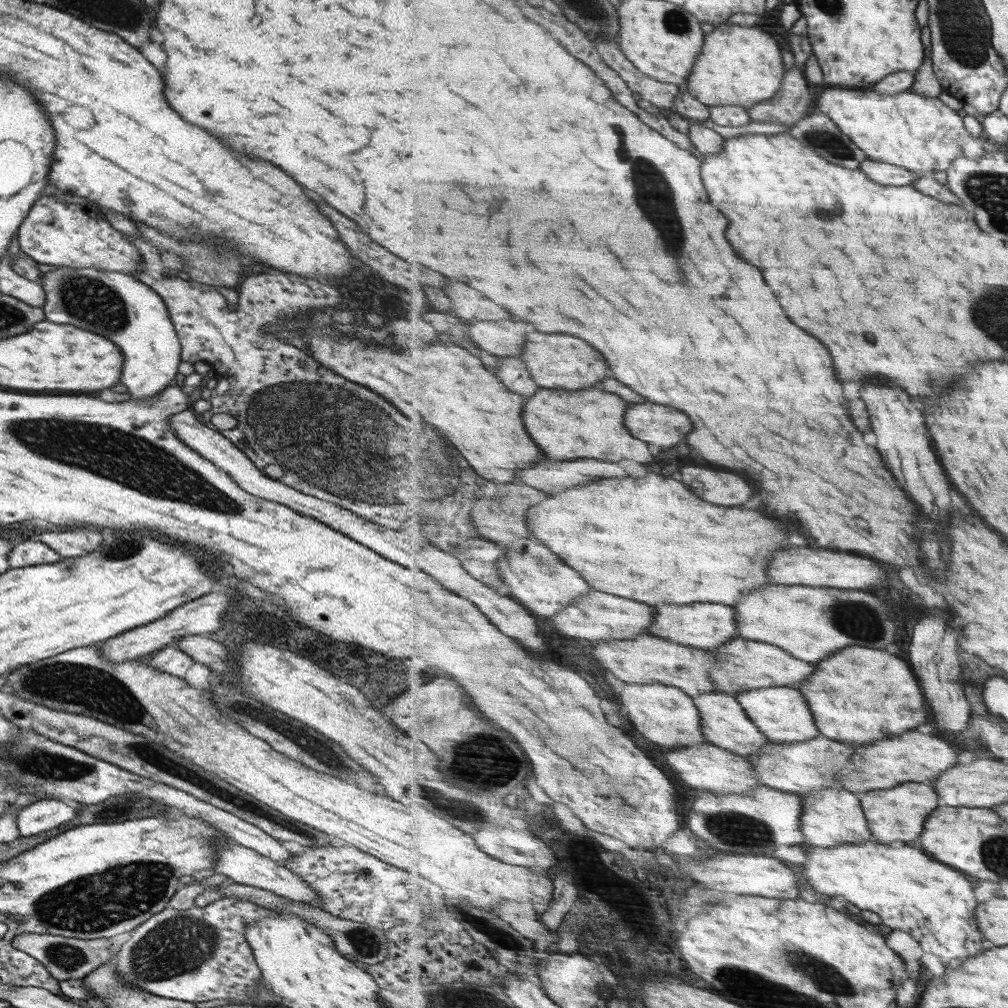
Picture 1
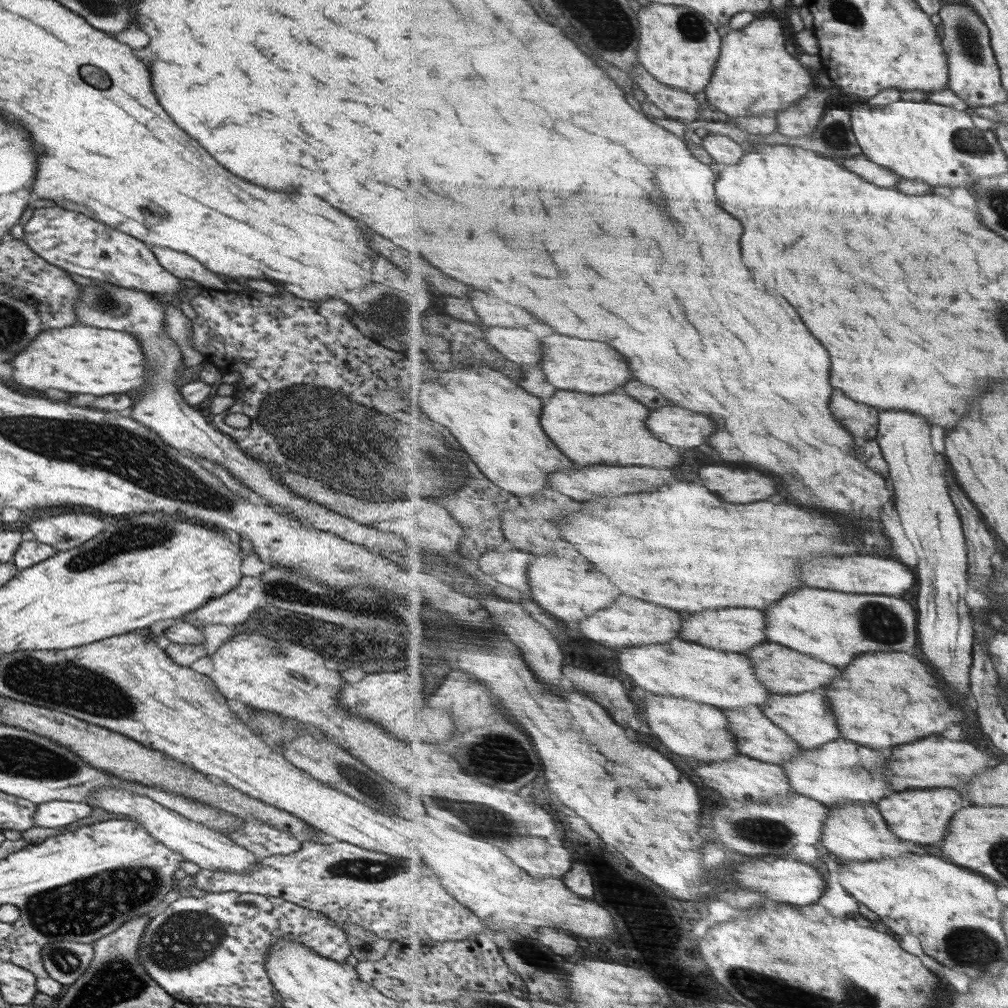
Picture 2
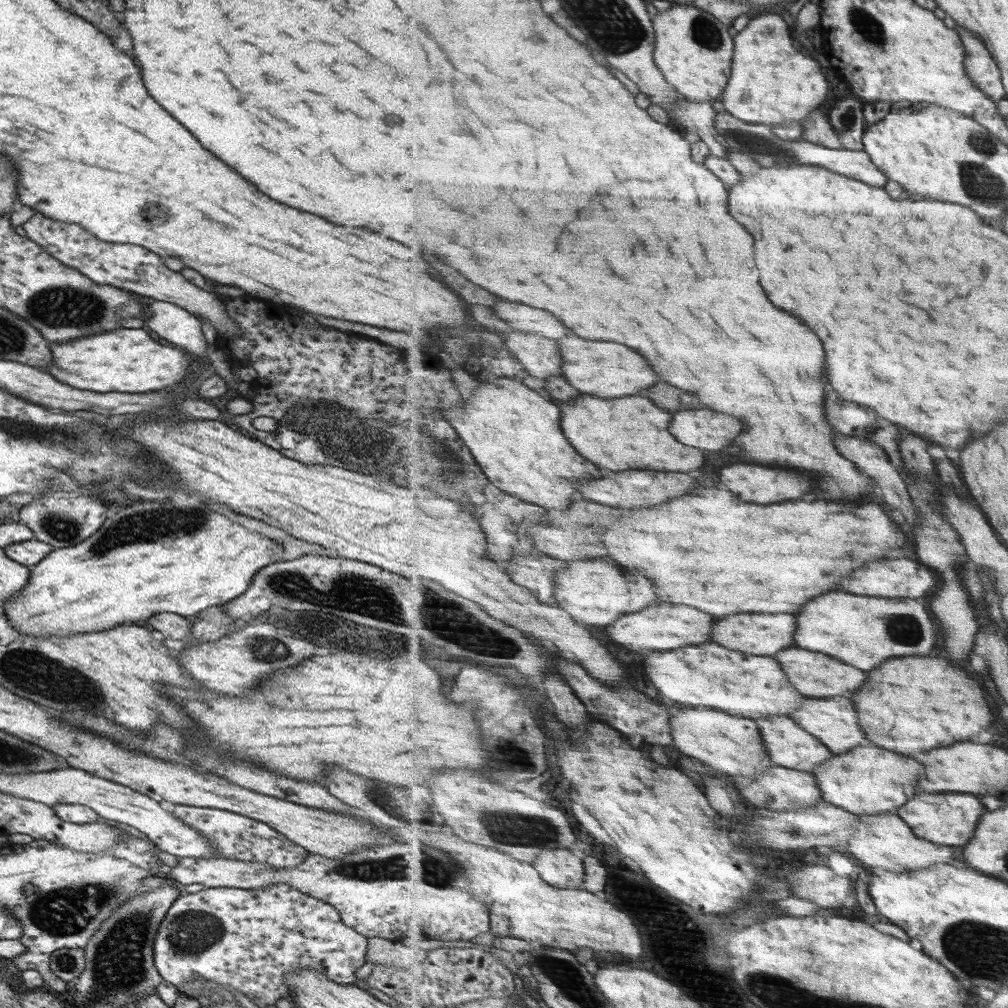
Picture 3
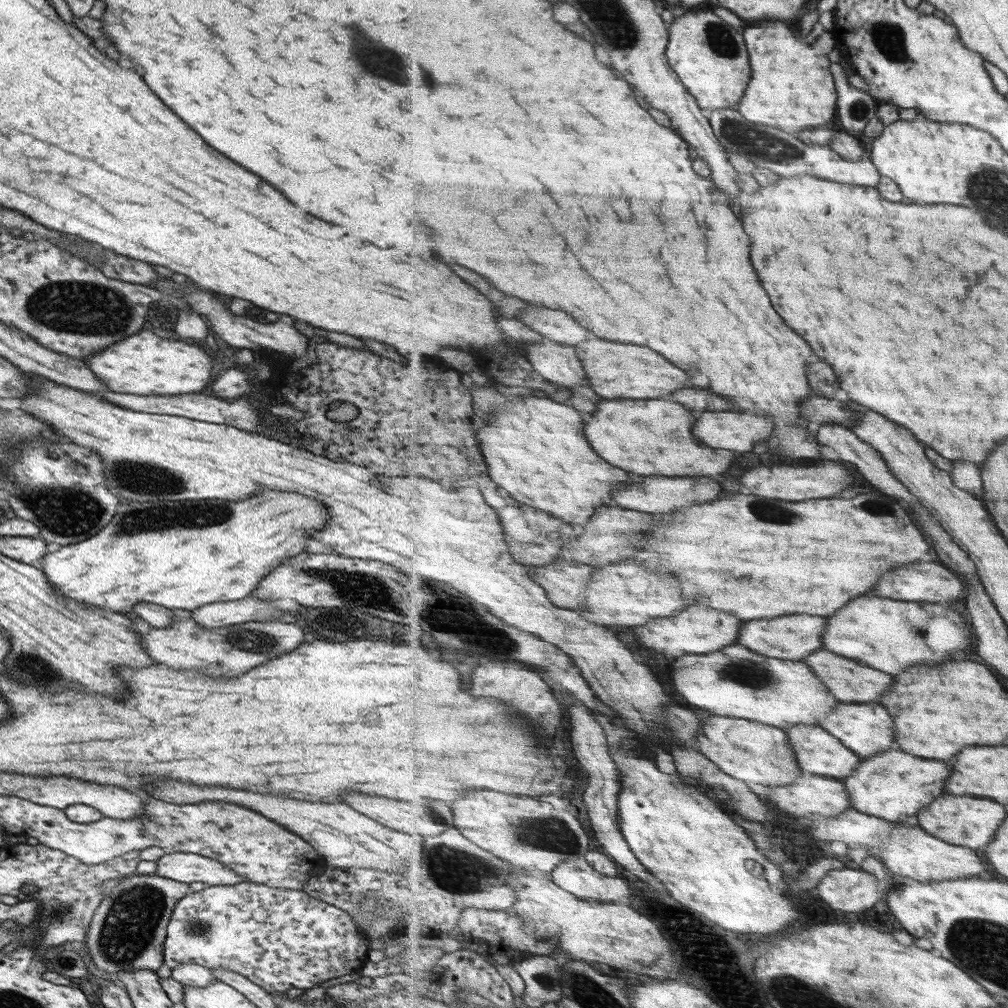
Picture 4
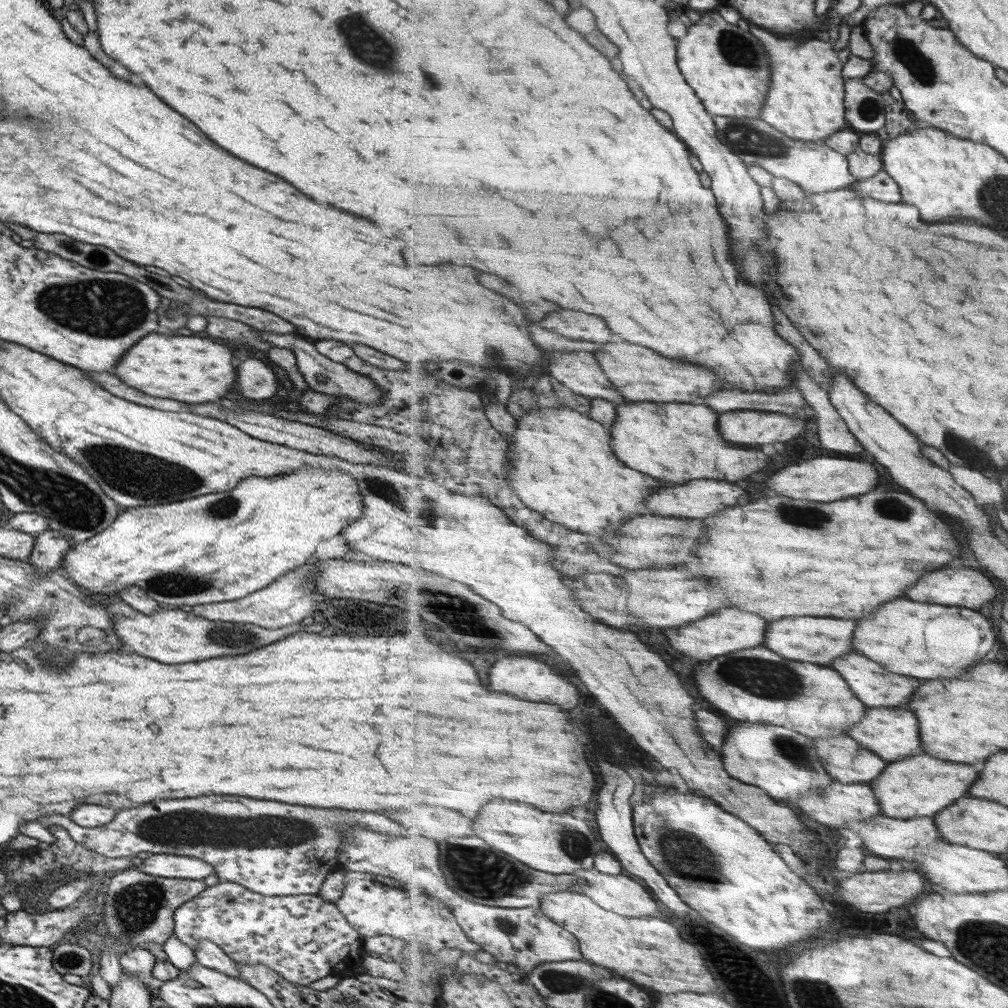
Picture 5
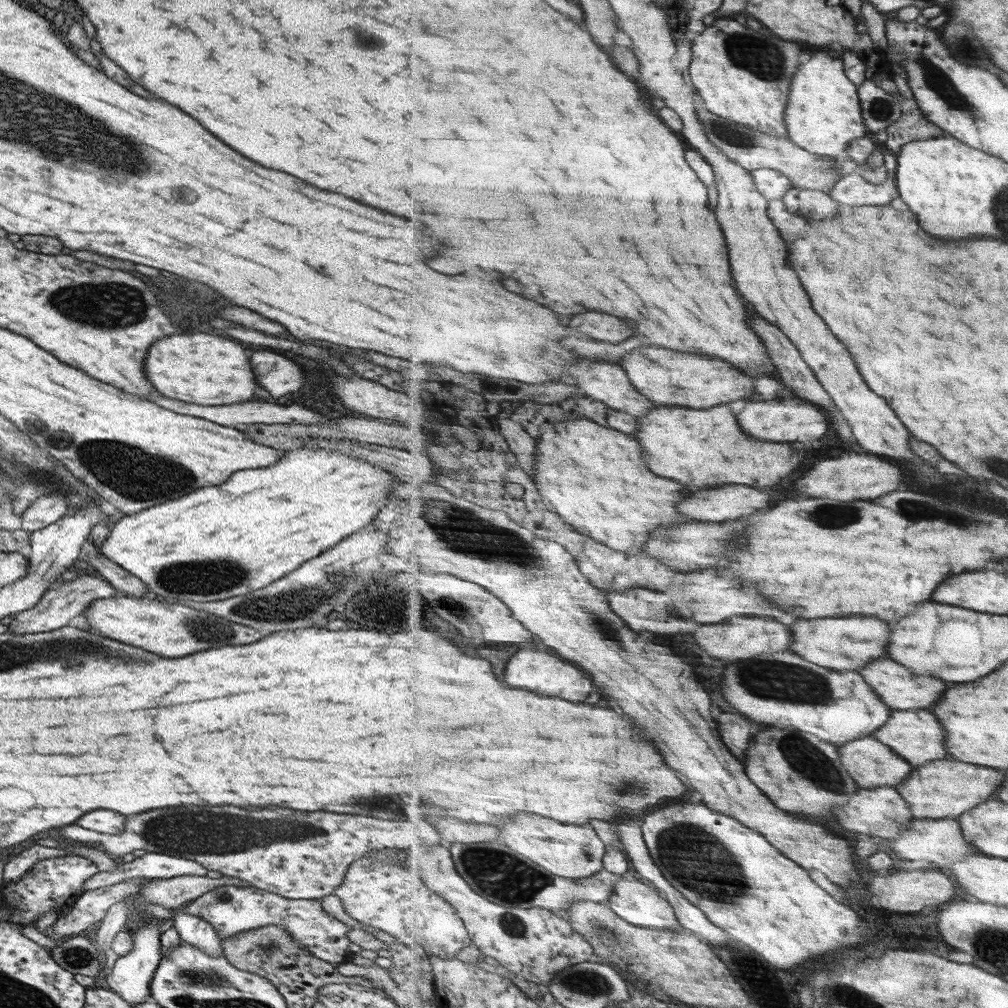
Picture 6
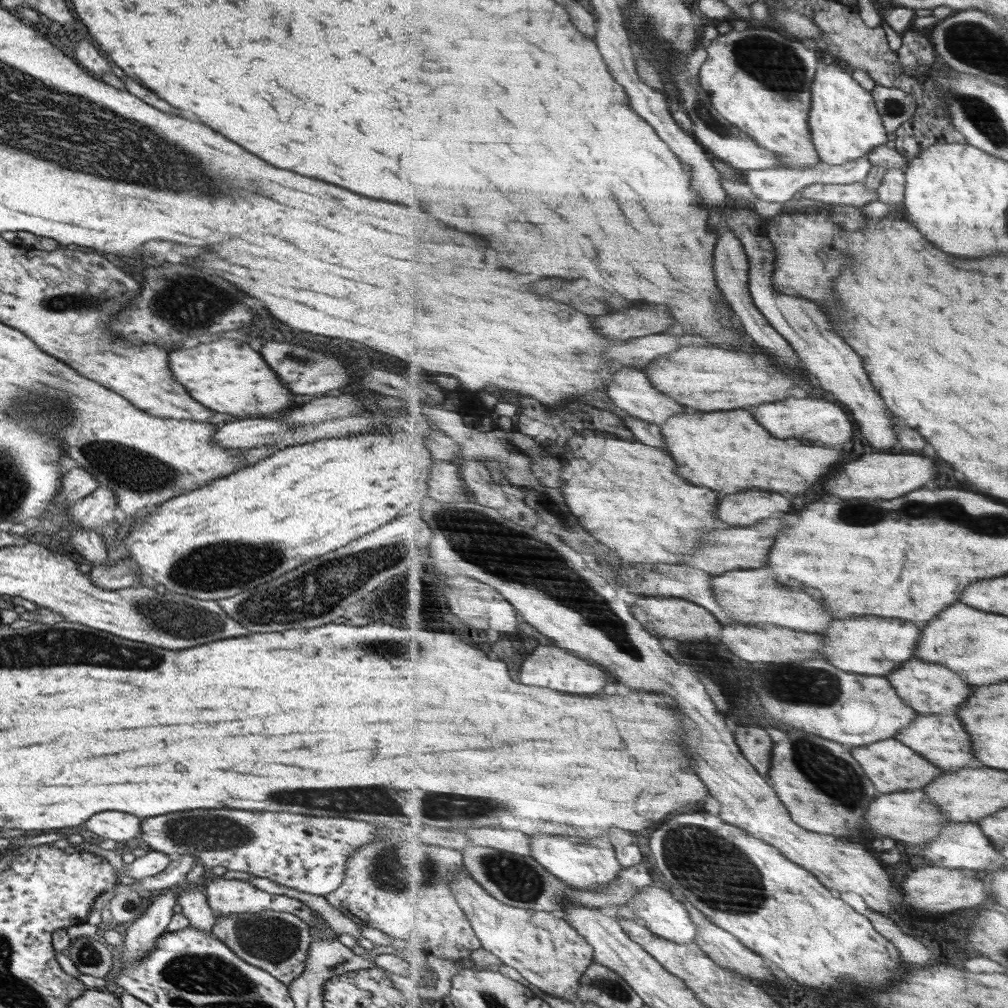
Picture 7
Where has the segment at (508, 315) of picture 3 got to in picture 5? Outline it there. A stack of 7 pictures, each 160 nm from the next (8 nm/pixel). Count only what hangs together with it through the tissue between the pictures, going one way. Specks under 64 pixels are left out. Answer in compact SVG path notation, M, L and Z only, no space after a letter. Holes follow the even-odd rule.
M561 310L561 312L551 314L549 318L541 322L541 326L555 330L556 333L559 332L570 339L583 339L599 344L612 342L611 338L615 336L603 318L597 318L585 312L571 312L571 310Z

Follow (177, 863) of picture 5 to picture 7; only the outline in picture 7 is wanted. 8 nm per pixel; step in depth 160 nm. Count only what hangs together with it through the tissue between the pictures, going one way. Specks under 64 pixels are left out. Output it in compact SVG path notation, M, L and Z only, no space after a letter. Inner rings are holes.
M83 842L76 845L75 848L104 857L114 868L116 878L120 873L134 878L136 881L140 878L155 876L168 865L171 859L171 856L164 855L162 852L147 850L144 856L135 857L131 863L123 863L120 859L121 855L114 850L101 849L96 842Z

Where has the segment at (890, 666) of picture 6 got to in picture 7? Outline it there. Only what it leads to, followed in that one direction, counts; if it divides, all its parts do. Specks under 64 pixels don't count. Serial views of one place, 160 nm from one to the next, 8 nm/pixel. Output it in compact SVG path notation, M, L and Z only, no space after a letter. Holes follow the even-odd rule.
M913 660L905 662L901 670L895 670L887 677L897 690L897 694L904 698L904 701L918 710L919 714L941 714L941 712L957 712L973 694L973 686L965 682L957 672L953 672L947 666L939 666L933 662Z

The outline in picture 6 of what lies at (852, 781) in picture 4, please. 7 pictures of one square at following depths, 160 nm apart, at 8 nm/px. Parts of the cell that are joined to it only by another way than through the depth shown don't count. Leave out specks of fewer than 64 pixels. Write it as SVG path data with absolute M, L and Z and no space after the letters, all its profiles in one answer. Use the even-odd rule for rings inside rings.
M935 760L917 766L908 778L897 787L906 801L912 806L914 818L917 819L957 819L962 814L977 808L981 802L987 802L995 798L993 794L1001 788L1001 784L1007 780L1007 772L985 768L985 766L973 766L957 760Z

